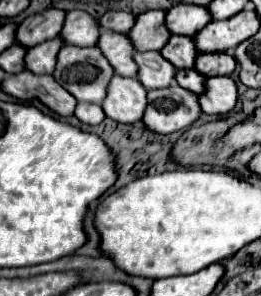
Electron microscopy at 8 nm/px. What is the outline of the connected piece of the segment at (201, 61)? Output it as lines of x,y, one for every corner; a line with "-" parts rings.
201,53
195,59
195,71
203,73
203,77
229,75
235,71
235,59
229,53

